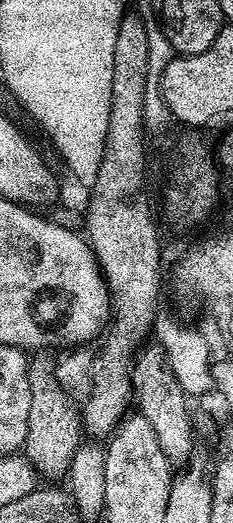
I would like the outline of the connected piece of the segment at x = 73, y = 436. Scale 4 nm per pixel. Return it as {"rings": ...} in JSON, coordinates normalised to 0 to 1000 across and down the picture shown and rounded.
{"rings":[[[189,677],[142,679],[120,698],[129,807],[94,864],[176,912],[210,910],[223,916],[210,920],[240,922],[288,904],[318,860],[352,845],[352,795],[292,746],[270,744],[236,721],[245,690],[172,679]]]}

